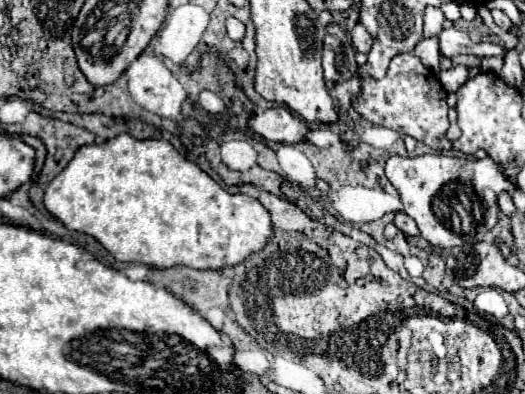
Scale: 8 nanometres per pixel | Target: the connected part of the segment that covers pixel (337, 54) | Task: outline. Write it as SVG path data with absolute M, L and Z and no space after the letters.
M330 24L326 28L324 38L324 56L322 56L322 68L326 82L346 82L352 76L358 74L358 64L354 60L354 48L348 38L348 34L338 26Z

